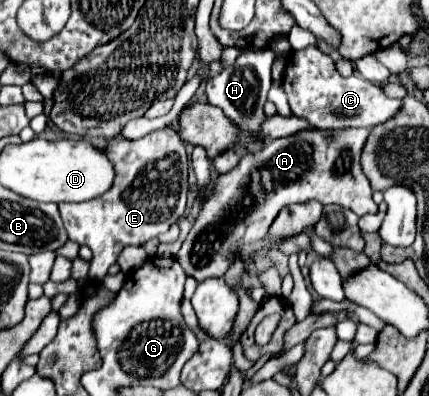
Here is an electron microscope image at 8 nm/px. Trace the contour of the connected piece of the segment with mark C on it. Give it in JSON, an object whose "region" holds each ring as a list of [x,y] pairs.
{"region":[[[317,48],[297,50],[291,54],[283,76],[283,90],[287,94],[293,114],[307,118],[309,124],[319,130],[373,128],[375,124],[391,120],[403,106],[401,100],[385,96],[381,86],[375,86],[361,76],[341,78],[335,70],[331,56],[323,54]]]}

